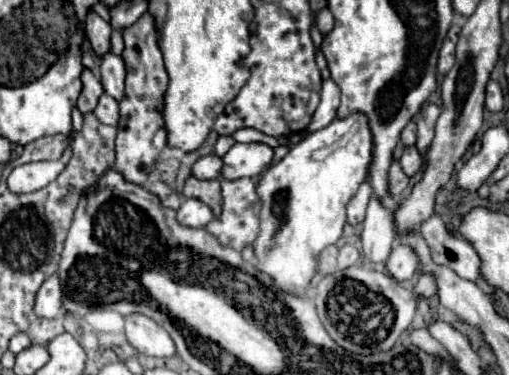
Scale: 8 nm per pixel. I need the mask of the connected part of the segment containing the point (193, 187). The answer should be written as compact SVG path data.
M189 175L183 185L183 197L201 199L203 203L207 203L213 209L215 215L221 213L221 187L219 187L217 179L201 181L201 179L195 179L193 175Z

